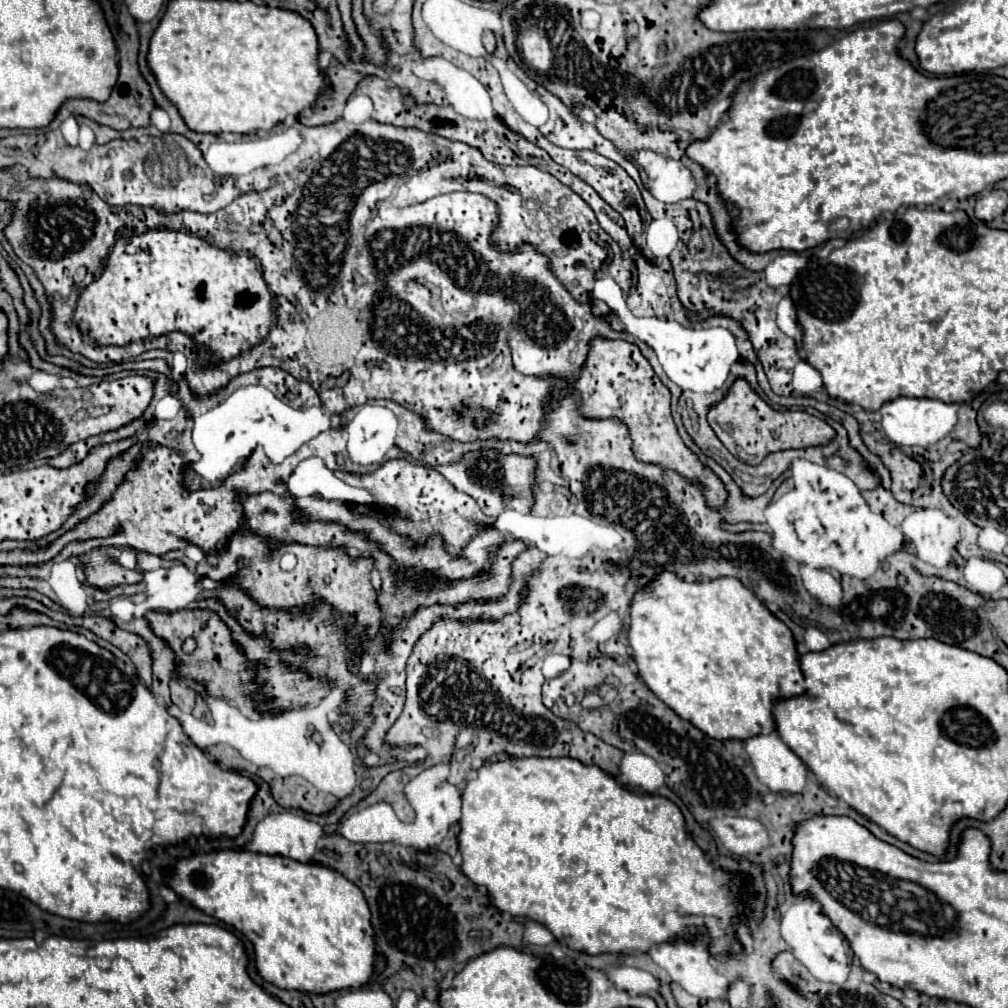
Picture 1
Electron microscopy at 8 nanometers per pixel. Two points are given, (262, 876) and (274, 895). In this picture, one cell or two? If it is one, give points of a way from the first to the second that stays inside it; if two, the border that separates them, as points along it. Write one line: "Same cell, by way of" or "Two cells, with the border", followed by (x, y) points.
Same cell, by way of (266, 884)

